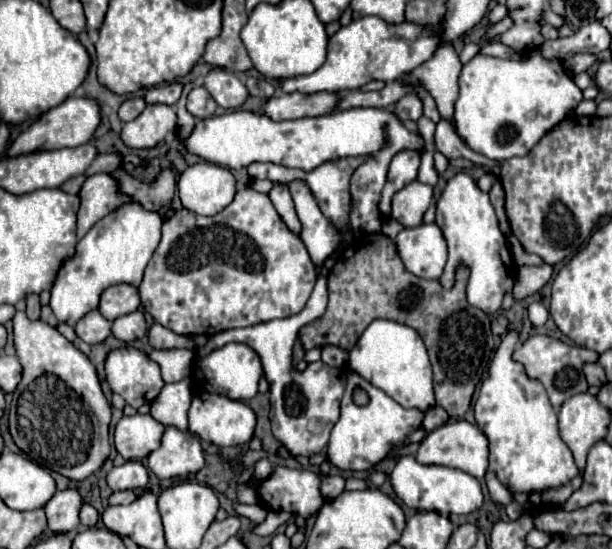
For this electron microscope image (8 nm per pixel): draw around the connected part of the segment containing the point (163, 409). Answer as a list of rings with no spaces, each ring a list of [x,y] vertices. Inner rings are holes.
[[[184,378],[174,384],[166,384],[152,402],[152,416],[164,426],[180,430],[188,428],[188,408],[192,402],[192,380]]]

